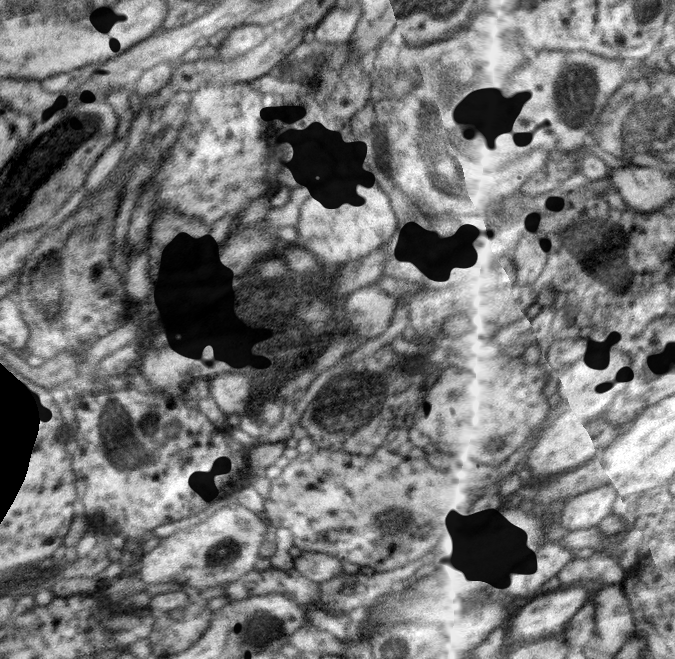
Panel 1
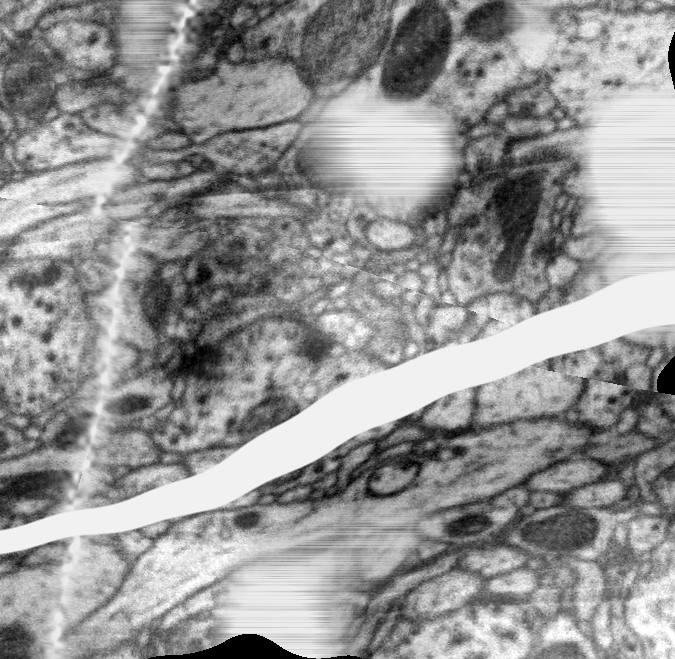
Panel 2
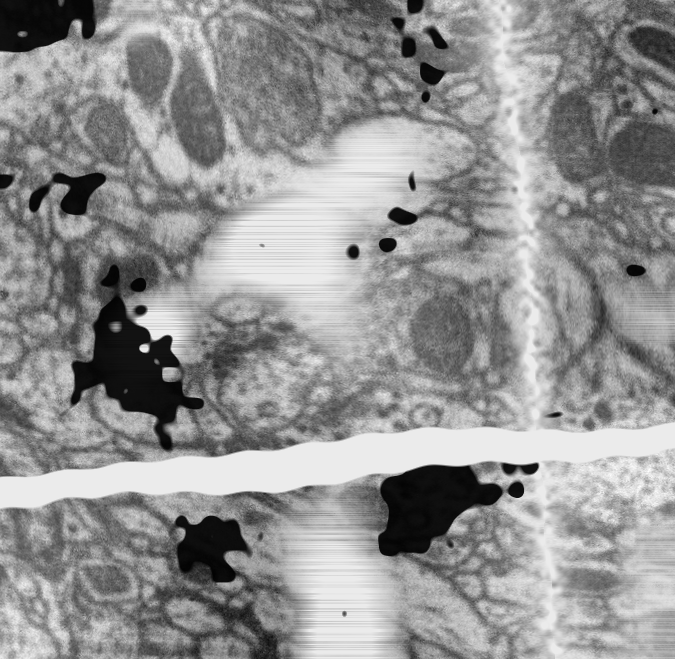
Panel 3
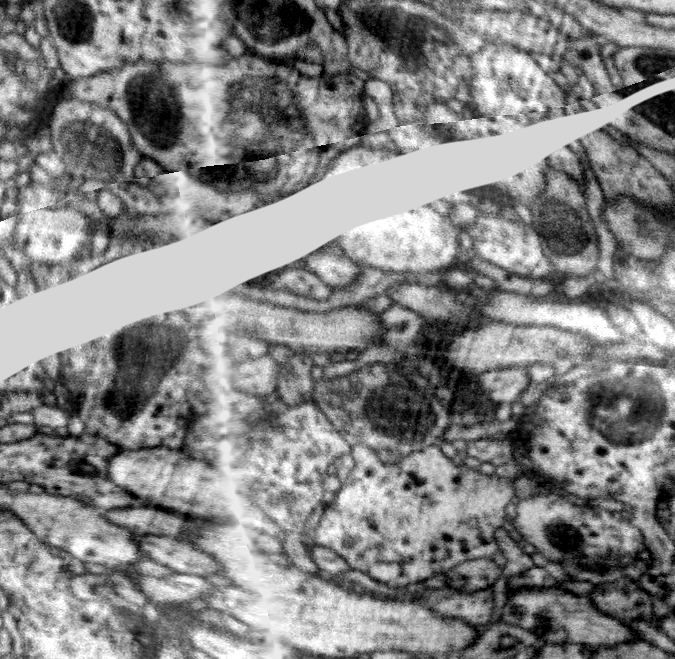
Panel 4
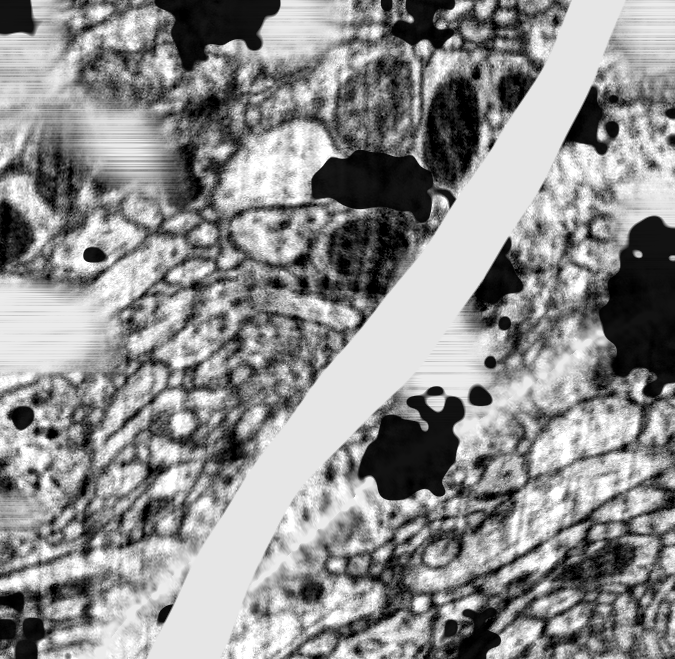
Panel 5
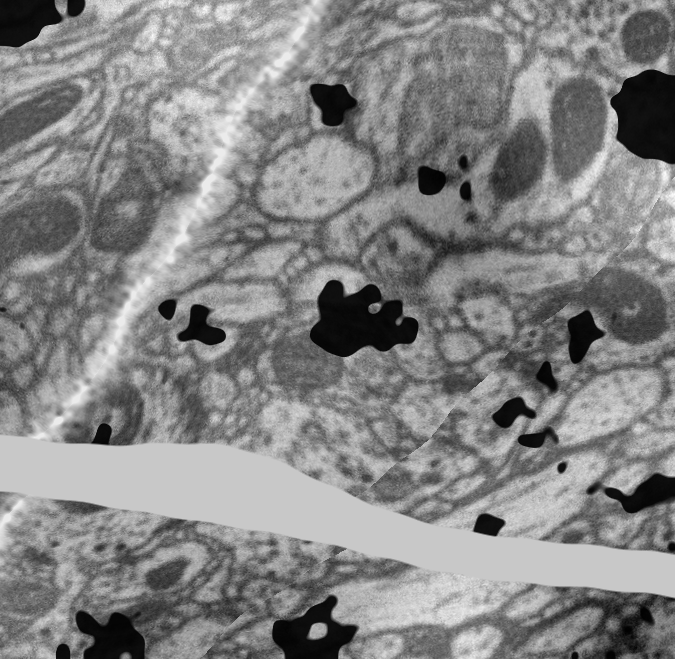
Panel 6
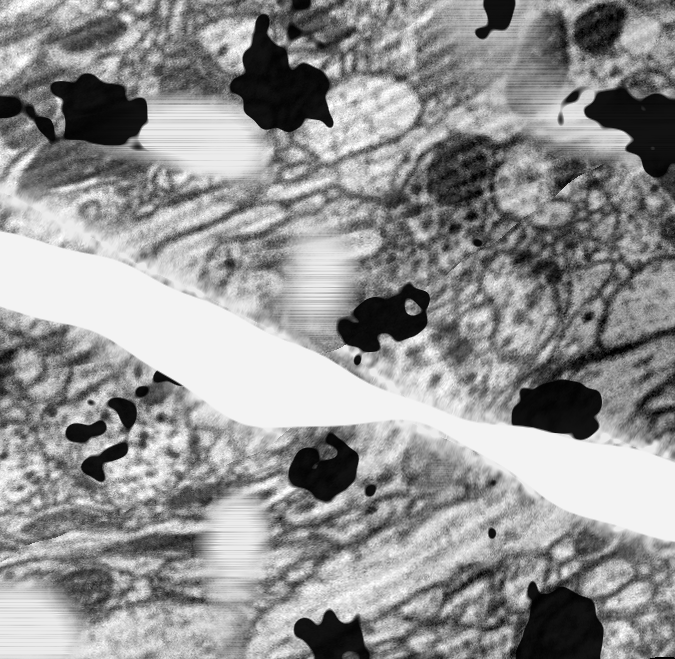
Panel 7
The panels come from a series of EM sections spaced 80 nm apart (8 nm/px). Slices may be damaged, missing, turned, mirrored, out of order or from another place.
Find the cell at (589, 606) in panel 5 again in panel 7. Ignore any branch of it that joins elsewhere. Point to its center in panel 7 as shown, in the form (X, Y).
(634, 598)

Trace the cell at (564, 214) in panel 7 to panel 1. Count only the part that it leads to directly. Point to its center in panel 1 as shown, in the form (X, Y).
(506, 307)

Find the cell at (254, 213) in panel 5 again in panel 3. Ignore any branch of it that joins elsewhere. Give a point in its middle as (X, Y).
(163, 72)

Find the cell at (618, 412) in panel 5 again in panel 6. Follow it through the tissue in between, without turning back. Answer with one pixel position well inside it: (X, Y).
(614, 397)

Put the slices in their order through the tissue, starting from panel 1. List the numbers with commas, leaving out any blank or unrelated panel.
1, 4, 6, 3, 7, 2, 5

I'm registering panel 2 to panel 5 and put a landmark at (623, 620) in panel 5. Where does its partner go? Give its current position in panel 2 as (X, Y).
(584, 594)

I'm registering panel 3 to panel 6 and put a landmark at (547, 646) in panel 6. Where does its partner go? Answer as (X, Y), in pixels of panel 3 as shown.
(223, 630)

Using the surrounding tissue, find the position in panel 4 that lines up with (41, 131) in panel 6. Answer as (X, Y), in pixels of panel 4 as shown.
(634, 114)

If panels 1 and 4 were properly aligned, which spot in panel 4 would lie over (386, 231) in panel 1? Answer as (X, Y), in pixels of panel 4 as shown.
(366, 255)

